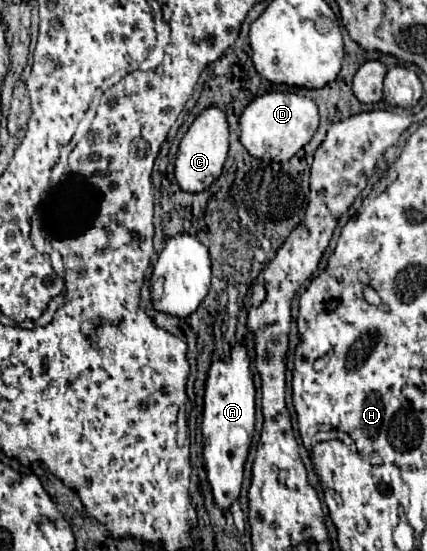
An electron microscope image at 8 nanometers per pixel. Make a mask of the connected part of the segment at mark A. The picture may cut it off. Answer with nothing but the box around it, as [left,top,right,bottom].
[202,345,254,509]

